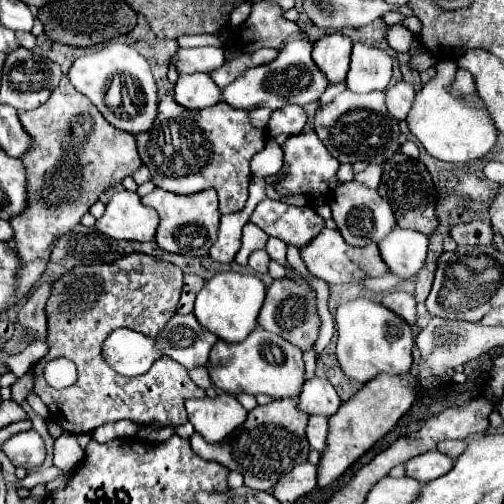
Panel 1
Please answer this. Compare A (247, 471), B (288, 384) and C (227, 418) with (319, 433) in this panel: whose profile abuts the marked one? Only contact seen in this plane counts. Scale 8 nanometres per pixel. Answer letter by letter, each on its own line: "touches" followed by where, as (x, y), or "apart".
A: touches (305, 433)
B: apart
C: apart

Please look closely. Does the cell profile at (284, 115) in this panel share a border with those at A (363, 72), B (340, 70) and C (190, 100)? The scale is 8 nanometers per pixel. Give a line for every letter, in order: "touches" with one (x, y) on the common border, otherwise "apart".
A: apart
B: apart
C: apart

